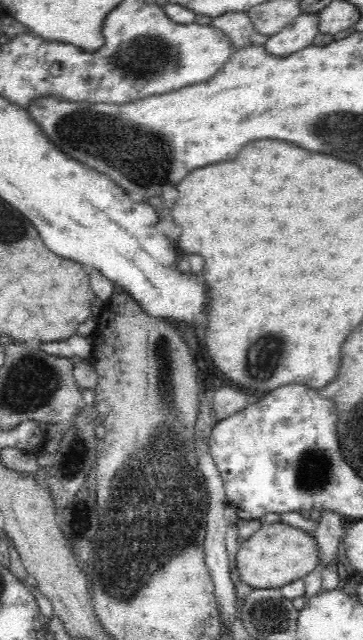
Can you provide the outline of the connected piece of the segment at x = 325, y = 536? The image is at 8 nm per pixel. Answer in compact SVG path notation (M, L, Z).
M322 511L321 520L315 526L313 532L314 539L319 547L319 558L321 568L332 566L330 563L337 563L337 554L345 534L345 526L341 522L346 522L343 516L331 511Z

